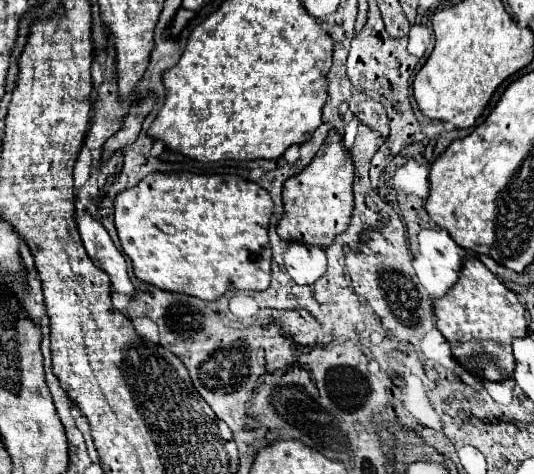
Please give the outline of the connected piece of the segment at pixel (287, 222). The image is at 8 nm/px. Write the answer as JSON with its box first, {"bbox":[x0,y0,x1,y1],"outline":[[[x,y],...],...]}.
{"bbox":[278,130,354,246],"outline":[[[330,130],[320,152],[304,172],[292,176],[284,184],[284,214],[278,222],[278,234],[282,238],[296,238],[308,246],[328,246],[332,240],[350,224],[354,210],[354,162],[350,152],[344,148],[340,132]]]}

